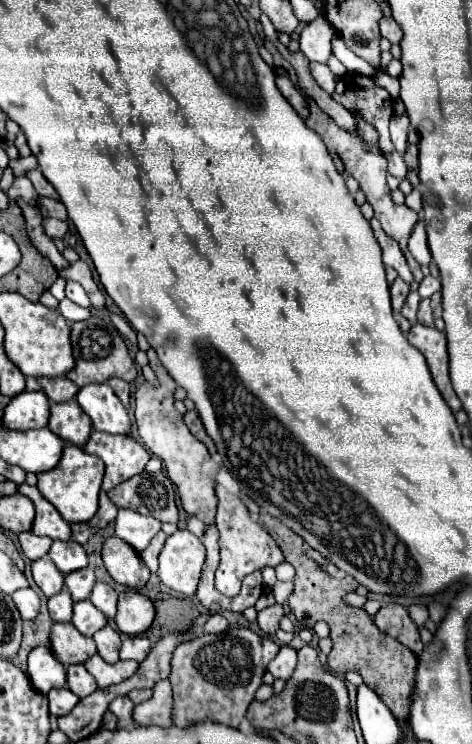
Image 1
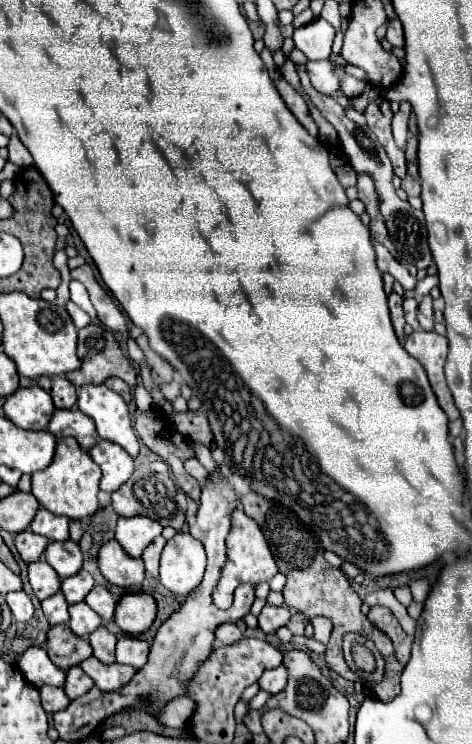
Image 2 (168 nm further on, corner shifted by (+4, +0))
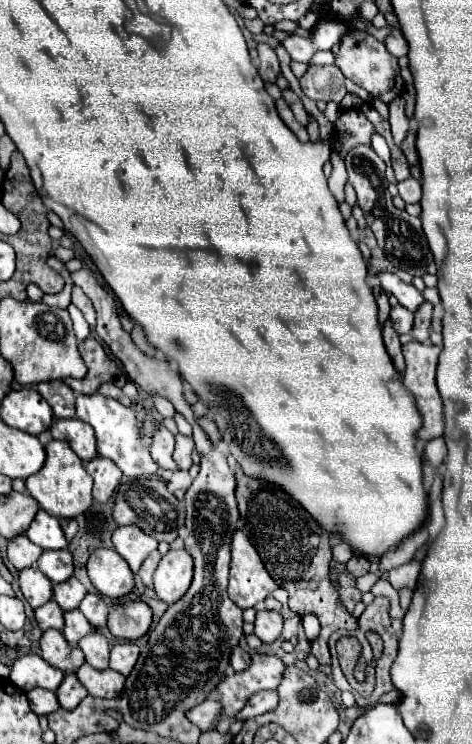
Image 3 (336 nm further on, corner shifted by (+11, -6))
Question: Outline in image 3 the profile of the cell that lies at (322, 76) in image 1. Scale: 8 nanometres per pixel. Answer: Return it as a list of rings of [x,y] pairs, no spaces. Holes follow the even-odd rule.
[[[309,65],[307,73],[301,77],[303,93],[313,101],[335,101],[341,103],[345,97],[345,77],[339,67],[317,67]]]

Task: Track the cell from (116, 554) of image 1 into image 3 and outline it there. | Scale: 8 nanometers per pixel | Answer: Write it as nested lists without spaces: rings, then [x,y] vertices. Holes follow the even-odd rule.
[[[97,549],[89,555],[87,573],[99,595],[119,599],[133,589],[133,573],[115,549]]]

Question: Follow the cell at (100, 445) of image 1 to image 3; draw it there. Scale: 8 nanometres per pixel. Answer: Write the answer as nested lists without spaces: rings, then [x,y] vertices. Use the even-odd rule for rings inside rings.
[[[97,457],[89,463],[85,463],[85,469],[95,481],[93,499],[99,503],[107,503],[123,477],[121,469],[117,469],[117,465],[113,465],[113,461],[105,461],[105,457]]]

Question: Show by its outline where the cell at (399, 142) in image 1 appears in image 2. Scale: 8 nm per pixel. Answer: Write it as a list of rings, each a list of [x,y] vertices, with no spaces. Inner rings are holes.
[[[400,103],[400,111],[394,115],[392,119],[392,131],[394,131],[394,141],[398,147],[404,147],[406,145],[406,123],[408,123],[408,117],[410,117],[410,105],[408,103]]]

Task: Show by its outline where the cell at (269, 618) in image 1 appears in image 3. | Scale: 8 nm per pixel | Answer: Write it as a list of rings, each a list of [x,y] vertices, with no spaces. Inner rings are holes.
[[[267,609],[257,611],[255,635],[263,643],[273,643],[281,635],[281,629],[283,629],[283,617],[279,611],[267,611]]]

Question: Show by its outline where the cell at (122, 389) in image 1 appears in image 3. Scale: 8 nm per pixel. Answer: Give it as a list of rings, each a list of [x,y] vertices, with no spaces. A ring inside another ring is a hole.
[[[103,383],[101,387],[99,387],[99,393],[101,395],[105,395],[105,397],[113,397],[113,399],[117,399],[121,405],[125,405],[125,407],[131,407],[131,399],[119,389],[119,387],[115,387],[113,383]]]

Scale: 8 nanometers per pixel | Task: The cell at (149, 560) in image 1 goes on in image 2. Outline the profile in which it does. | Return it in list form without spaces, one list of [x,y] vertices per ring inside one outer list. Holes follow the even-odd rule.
[[[158,535],[142,553],[142,561],[146,565],[146,571],[152,575],[152,577],[158,577],[158,563],[160,563],[160,553],[162,553],[162,547],[164,547],[166,539],[162,535]]]

